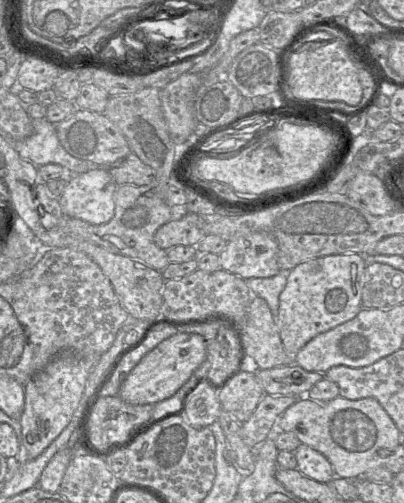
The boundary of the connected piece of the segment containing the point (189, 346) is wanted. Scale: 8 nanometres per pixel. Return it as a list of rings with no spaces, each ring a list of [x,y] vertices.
[[[177,333],[158,344],[131,370],[120,387],[120,398],[133,405],[156,404],[174,395],[206,359],[205,339],[195,333]]]

